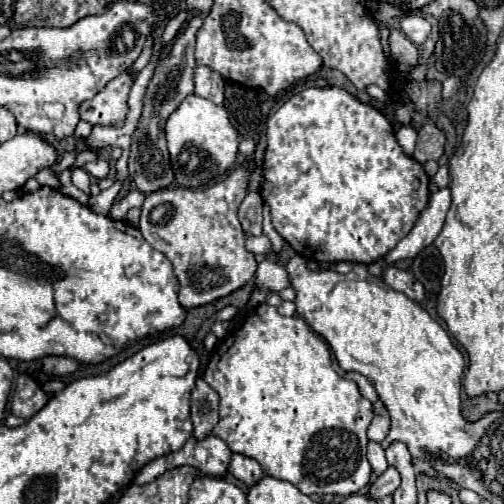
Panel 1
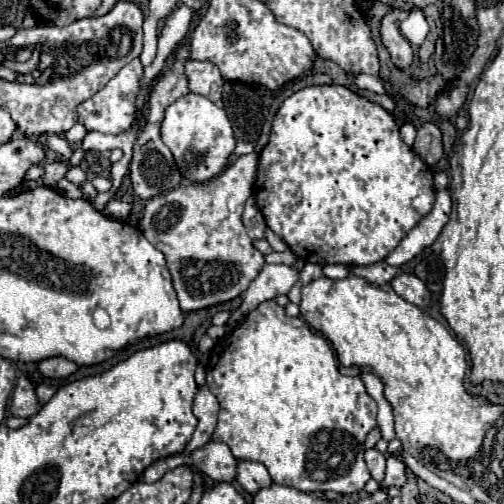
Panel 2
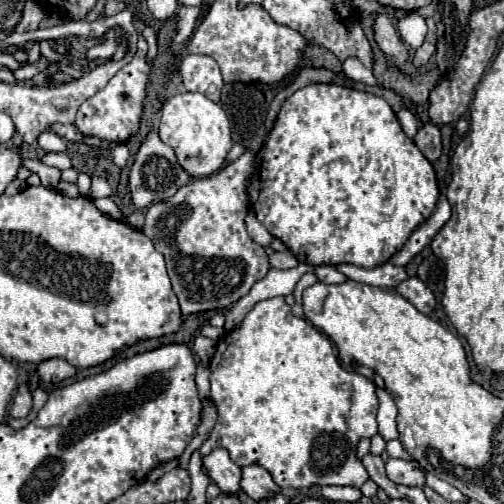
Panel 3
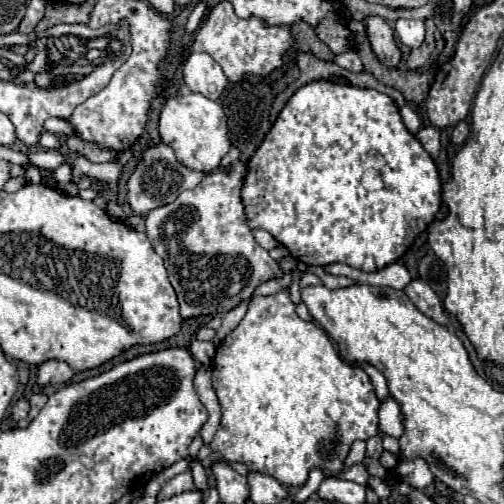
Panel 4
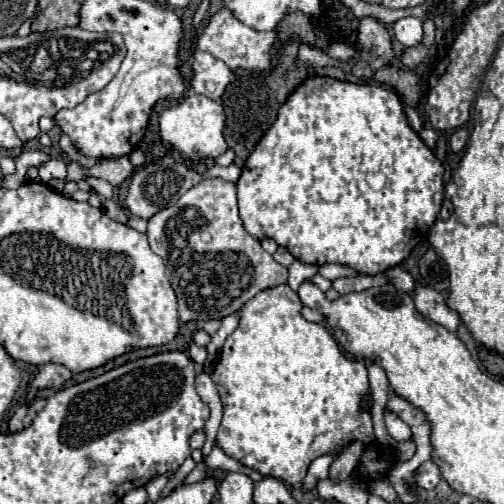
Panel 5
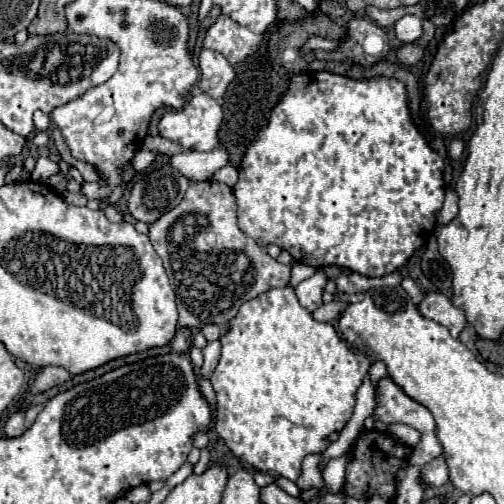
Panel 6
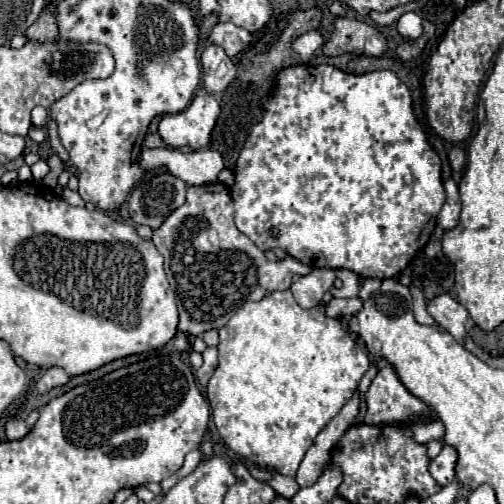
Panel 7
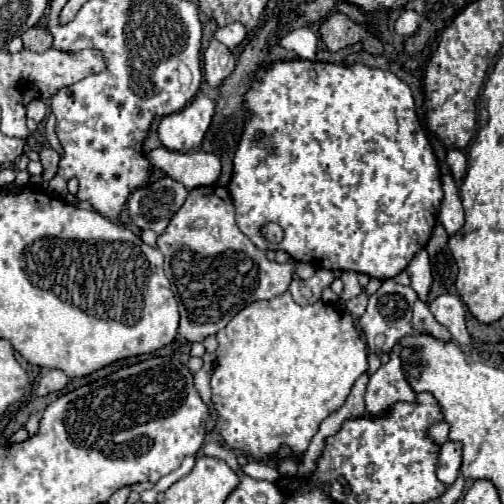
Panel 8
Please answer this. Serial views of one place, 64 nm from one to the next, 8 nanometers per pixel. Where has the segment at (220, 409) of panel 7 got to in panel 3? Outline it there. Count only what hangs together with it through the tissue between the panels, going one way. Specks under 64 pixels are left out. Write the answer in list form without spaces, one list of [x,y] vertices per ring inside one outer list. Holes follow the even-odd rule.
[[[284,296],[258,302],[240,328],[218,342],[210,370],[218,420],[210,438],[200,446],[202,456],[208,456],[214,448],[226,448],[238,466],[258,464],[266,468],[284,490],[306,490],[314,484],[360,488],[368,480],[368,472],[356,456],[356,444],[362,436],[378,432],[376,386],[366,376],[344,370],[330,338],[304,318],[292,318]]]

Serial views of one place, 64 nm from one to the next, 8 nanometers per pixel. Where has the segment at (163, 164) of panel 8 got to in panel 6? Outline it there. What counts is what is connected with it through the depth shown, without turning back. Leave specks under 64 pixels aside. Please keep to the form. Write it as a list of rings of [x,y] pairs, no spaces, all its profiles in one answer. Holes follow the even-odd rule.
[[[216,148],[210,152],[186,150],[172,156],[170,164],[190,182],[204,182],[204,180],[210,180],[216,170],[228,164],[228,152],[224,152],[224,148]],[[140,150],[140,152],[136,152],[136,156],[134,156],[134,160],[132,160],[132,166],[134,166],[136,172],[142,172],[142,170],[146,170],[148,166],[152,166],[154,160],[156,160],[156,152]]]

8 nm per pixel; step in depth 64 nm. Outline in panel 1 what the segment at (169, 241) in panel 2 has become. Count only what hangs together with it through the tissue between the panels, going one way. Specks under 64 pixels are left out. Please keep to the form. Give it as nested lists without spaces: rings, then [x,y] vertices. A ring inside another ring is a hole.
[[[246,160],[244,164],[236,166],[232,174],[228,174],[224,180],[212,184],[210,188],[166,188],[160,192],[152,192],[146,196],[142,204],[142,216],[140,216],[140,232],[152,244],[152,248],[160,250],[174,268],[174,274],[178,278],[178,300],[184,308],[198,308],[204,304],[210,304],[218,298],[230,296],[238,288],[242,288],[246,282],[250,282],[256,274],[258,262],[252,252],[246,250],[246,234],[238,222],[238,206],[242,204],[244,196],[248,194],[248,182],[252,178],[252,162]]]

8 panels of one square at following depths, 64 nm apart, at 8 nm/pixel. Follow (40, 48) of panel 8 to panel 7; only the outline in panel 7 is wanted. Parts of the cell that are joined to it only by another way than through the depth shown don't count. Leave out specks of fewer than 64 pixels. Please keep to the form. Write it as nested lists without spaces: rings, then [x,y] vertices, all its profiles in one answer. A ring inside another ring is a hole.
[[[46,8],[40,16],[40,20],[36,20],[36,24],[32,24],[26,30],[26,38],[30,42],[52,42],[58,38],[58,28],[56,28],[56,8]]]

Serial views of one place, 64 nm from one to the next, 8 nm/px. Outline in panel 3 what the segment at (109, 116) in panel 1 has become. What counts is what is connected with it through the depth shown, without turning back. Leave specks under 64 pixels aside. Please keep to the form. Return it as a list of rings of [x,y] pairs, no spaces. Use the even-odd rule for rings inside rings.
[[[140,34],[138,38],[138,50],[134,54],[134,58],[116,72],[116,76],[106,84],[106,88],[102,88],[96,96],[88,98],[76,114],[74,126],[84,134],[84,136],[94,136],[98,140],[106,140],[106,142],[118,142],[124,144],[128,142],[128,138],[132,134],[138,132],[140,126],[140,116],[144,110],[144,98],[146,98],[146,84],[148,84],[148,76],[152,70],[152,64],[148,64],[146,60],[148,56],[148,42],[144,40],[144,36]]]

